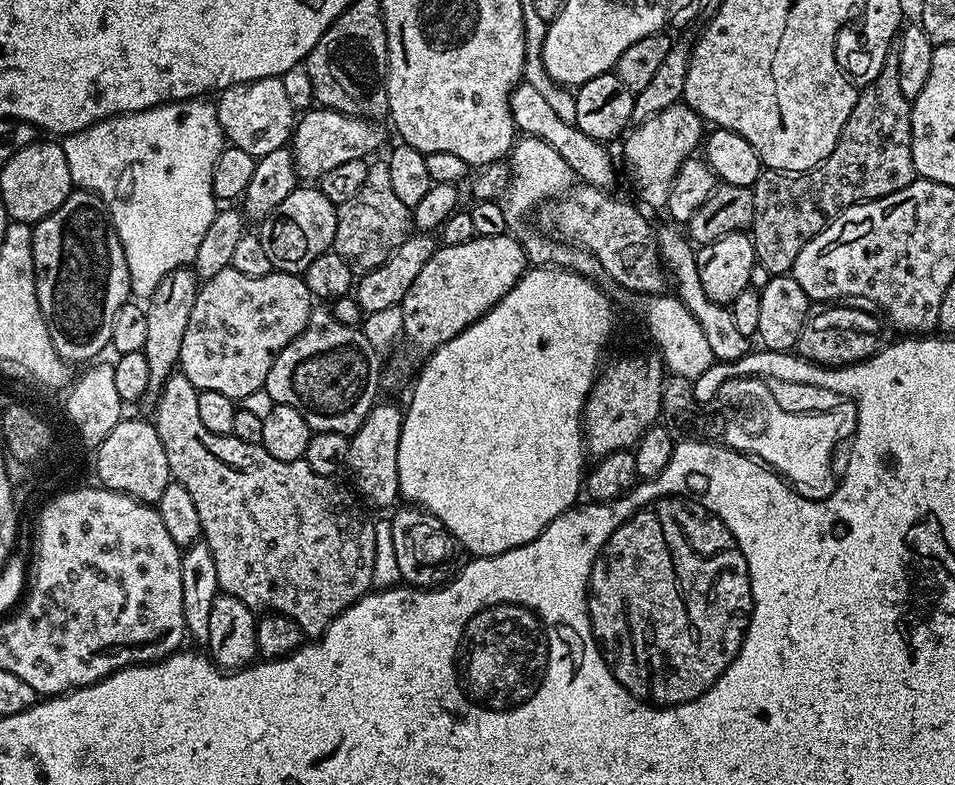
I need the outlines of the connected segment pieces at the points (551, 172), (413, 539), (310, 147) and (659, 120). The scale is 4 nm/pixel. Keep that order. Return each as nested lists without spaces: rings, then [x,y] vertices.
[[[525,135],[513,145],[508,165],[508,185],[500,205],[510,226],[520,223],[540,202],[562,196],[574,182],[572,170],[564,158],[547,142],[534,136]]]
[[[403,506],[393,511],[390,519],[394,534],[394,554],[398,557],[398,574],[405,585],[414,588],[438,588],[452,580],[462,567],[459,540],[450,534],[444,523],[423,506]]]
[[[312,106],[304,117],[297,119],[290,141],[296,174],[301,181],[318,182],[334,166],[342,166],[342,162],[354,162],[371,157],[384,144],[384,132],[379,123],[364,120],[361,116],[347,116],[332,108]]]
[[[681,102],[650,118],[639,121],[623,137],[624,168],[628,171],[628,180],[632,183],[633,190],[636,191],[635,199],[641,205],[649,204],[652,208],[660,209],[667,205],[670,186],[674,182],[682,162],[689,160],[695,153],[692,151],[696,147],[697,151],[705,139],[704,128],[706,129],[706,124],[700,119],[700,115]]]

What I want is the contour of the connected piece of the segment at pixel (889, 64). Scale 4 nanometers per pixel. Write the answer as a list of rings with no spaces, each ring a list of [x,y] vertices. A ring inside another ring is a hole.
[[[899,43],[892,44],[882,70],[878,70],[878,78],[859,89],[854,110],[850,110],[850,118],[846,126],[842,126],[842,134],[834,150],[821,164],[808,172],[793,174],[762,170],[758,174],[751,187],[754,194],[754,222],[750,235],[756,251],[756,263],[761,269],[768,271],[769,277],[791,273],[794,258],[798,258],[802,246],[806,246],[810,238],[817,236],[833,218],[850,206],[894,194],[917,179],[912,157],[912,106],[906,94],[902,94],[902,86],[898,86],[899,49]]]

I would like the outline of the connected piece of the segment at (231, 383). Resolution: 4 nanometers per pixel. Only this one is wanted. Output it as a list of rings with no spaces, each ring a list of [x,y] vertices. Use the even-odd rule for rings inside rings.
[[[232,267],[222,270],[199,285],[194,310],[190,310],[190,322],[186,322],[186,334],[182,338],[179,371],[199,391],[215,390],[226,394],[226,398],[243,402],[248,394],[263,388],[274,358],[306,330],[313,307],[314,297],[303,275],[273,270],[262,278],[250,278],[250,274],[241,274]]]

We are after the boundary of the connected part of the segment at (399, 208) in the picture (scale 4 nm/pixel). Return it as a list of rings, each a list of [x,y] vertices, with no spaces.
[[[376,158],[368,164],[366,182],[358,189],[354,198],[346,198],[346,202],[338,205],[336,210],[336,229],[331,251],[344,259],[353,273],[363,274],[374,270],[374,266],[382,266],[402,242],[413,231],[412,209],[401,202],[390,182],[390,166],[387,159]]]

